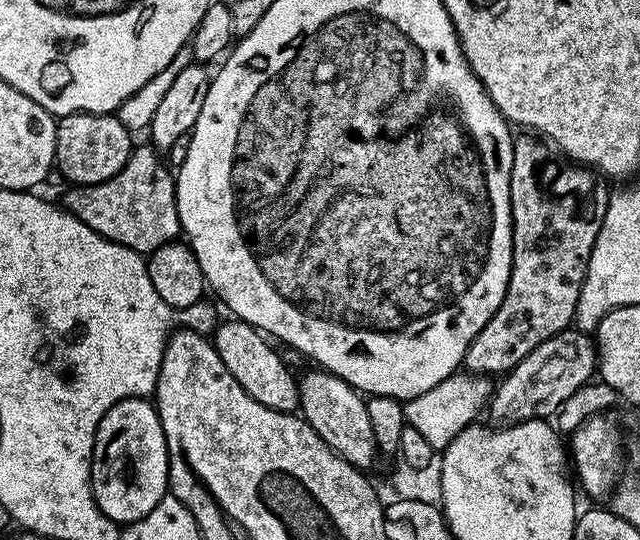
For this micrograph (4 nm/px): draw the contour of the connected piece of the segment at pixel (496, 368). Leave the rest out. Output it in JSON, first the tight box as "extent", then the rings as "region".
{"extent":[463,134,609,376],"region":[[[532,134],[515,137],[510,170],[512,269],[502,306],[486,322],[464,355],[463,367],[480,376],[511,372],[530,350],[575,321],[590,254],[606,218],[609,181],[587,166],[548,160],[550,148]]]}

